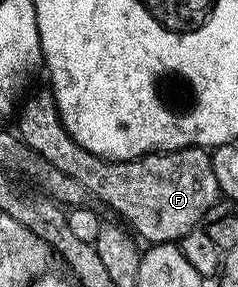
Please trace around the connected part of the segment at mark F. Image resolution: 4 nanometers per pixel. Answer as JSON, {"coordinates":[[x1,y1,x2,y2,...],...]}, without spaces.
{"coordinates":[[51,92,36,93,33,97,25,96,18,109,18,121,20,117,20,129,18,136,28,146,31,146,38,155,58,167,65,175,70,175,82,183,86,191,96,201,109,205,120,218,130,226,131,232,137,238,148,243,176,243,186,236,191,229,197,228,203,222,206,211,214,207,216,201,221,200,222,194,218,187,218,179,214,177,214,167,209,150,206,149,175,149,169,153,147,153,144,157,135,157,132,161,107,161,82,147,66,131,66,127,60,122,60,112]]}

